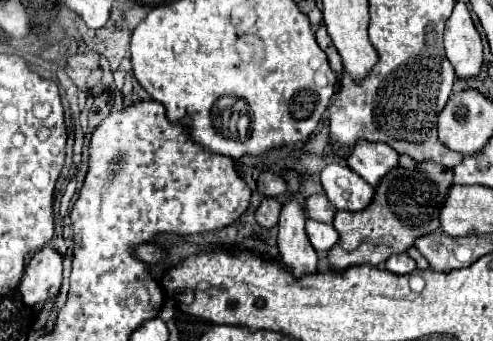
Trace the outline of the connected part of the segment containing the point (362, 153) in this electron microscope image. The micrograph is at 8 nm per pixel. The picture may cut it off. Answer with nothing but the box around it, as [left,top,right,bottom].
[345,141,399,185]

